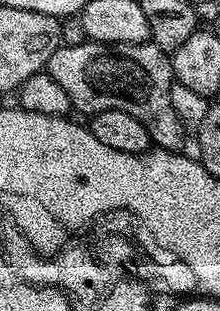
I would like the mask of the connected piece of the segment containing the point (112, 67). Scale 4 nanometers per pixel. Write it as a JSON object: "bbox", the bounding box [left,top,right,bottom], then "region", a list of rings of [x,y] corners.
{"bbox":[45,42,188,152],"region":[[[91,42],[75,46],[59,46],[48,60],[45,73],[63,88],[68,96],[71,107],[77,109],[83,116],[96,112],[108,112],[108,108],[116,108],[120,112],[128,112],[148,128],[151,143],[157,149],[178,152],[183,149],[188,131],[183,126],[180,116],[176,116],[176,108],[172,108],[172,84],[174,81],[174,67],[172,58],[165,50],[155,46],[153,42],[141,42],[135,46],[108,46],[104,42]]]}

